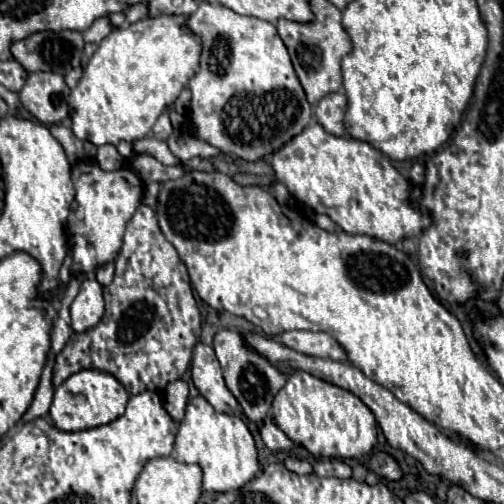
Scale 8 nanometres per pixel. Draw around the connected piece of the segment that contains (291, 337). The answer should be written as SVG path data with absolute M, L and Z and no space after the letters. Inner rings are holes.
M286 331L280 335L280 341L304 355L312 357L330 357L334 361L346 361L346 351L338 345L338 341L330 333L314 333L314 331Z

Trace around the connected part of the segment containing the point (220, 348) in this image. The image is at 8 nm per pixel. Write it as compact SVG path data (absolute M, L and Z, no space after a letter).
M222 329L214 335L214 343L212 343L216 357L222 365L224 371L224 379L228 389L232 391L232 395L238 399L244 415L254 421L260 423L272 407L272 399L276 397L276 393L284 387L286 383L286 373L282 373L280 369L276 369L266 357L262 357L260 353L256 353L252 347L246 345L242 333L238 331L230 331L230 329Z

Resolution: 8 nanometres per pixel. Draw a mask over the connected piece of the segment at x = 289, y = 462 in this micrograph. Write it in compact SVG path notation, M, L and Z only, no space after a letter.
M288 457L288 459L284 461L284 465L286 465L286 469L288 469L288 471L294 471L294 473L298 473L298 475L312 473L312 465L310 465L310 463L305 459Z

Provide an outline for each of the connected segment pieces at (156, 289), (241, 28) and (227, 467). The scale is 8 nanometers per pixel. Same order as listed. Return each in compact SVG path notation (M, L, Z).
M140 205L134 217L126 225L124 245L116 257L116 273L114 281L104 287L106 313L100 323L84 333L74 333L64 349L56 355L52 369L52 385L58 387L68 375L74 375L82 369L98 369L114 375L124 383L126 391L136 395L140 391L164 391L168 383L180 379L192 361L192 349L198 343L198 335L202 329L202 317L192 295L192 287L184 261L178 257L172 243L166 241L158 227L156 213L148 205Z
M198 3L198 11L188 17L188 27L202 39L200 71L190 79L190 121L196 139L254 163L302 133L312 119L312 107L272 23L238 15L228 7Z
M202 395L190 399L186 405L186 415L178 427L174 441L174 459L200 465L204 471L202 487L206 491L218 493L242 487L258 471L258 453L246 423L236 415L216 413Z

